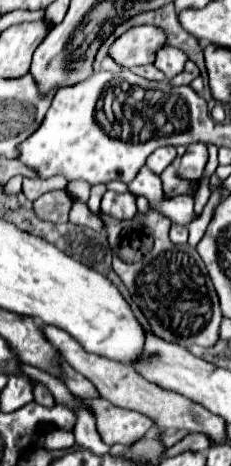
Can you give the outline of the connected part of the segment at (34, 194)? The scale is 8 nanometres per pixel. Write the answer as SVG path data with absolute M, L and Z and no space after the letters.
M55 175L55 177L47 177L47 179L23 179L23 193L27 199L35 201L39 199L43 193L47 191L53 191L53 189L67 189L67 179L63 175Z

